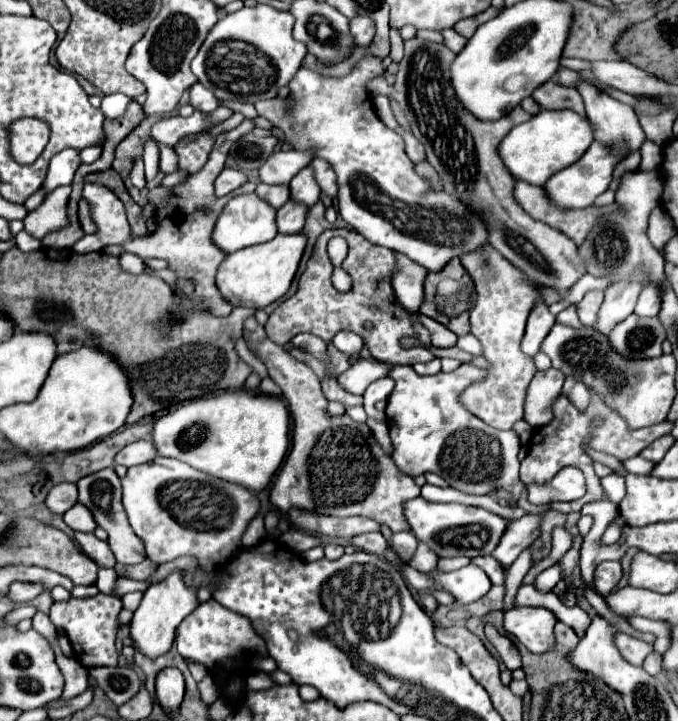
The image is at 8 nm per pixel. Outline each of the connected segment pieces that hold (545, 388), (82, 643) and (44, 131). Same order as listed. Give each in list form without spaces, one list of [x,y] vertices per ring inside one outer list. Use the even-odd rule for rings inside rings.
[[[558,369],[538,371],[538,375],[532,379],[524,403],[523,419],[532,427],[542,427],[550,421],[552,411],[550,405],[560,395],[564,383],[564,373],[558,373]]]
[[[102,595],[88,599],[70,598],[67,602],[55,602],[50,609],[49,618],[56,627],[62,627],[72,643],[74,657],[84,667],[94,665],[110,665],[114,667],[118,661],[116,651],[116,631],[118,631],[118,613],[122,611],[122,601],[118,597]]]
[[[18,119],[12,123],[12,157],[20,165],[32,165],[48,143],[50,129],[38,119]],[[28,121],[28,133],[26,133]]]

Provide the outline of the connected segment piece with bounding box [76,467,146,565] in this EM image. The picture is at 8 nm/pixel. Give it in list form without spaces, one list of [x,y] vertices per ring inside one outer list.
[[[102,469],[98,473],[90,473],[86,477],[82,477],[78,483],[78,501],[82,505],[86,505],[96,523],[106,529],[108,533],[108,545],[116,557],[118,563],[124,563],[124,565],[136,565],[136,563],[142,563],[146,559],[146,549],[144,549],[144,541],[132,531],[130,523],[128,523],[128,517],[126,517],[126,511],[122,507],[122,489],[120,489],[120,479],[118,475],[114,473],[114,469]]]

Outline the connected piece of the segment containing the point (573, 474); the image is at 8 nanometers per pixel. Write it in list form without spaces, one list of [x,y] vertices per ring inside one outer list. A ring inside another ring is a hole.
[[[560,469],[548,485],[528,485],[528,501],[544,505],[548,501],[574,501],[584,495],[584,477],[580,469]]]

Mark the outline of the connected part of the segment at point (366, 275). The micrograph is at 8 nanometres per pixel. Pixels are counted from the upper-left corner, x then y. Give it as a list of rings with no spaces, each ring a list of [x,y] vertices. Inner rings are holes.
[[[328,229],[324,231],[312,251],[312,257],[306,263],[306,269],[298,281],[298,291],[280,303],[268,317],[264,329],[270,341],[276,345],[286,345],[294,335],[298,333],[312,333],[322,337],[324,341],[332,341],[332,337],[342,331],[354,331],[362,333],[366,339],[366,345],[372,353],[374,359],[392,363],[392,365],[414,365],[414,363],[426,363],[432,361],[434,355],[428,349],[416,347],[416,349],[402,349],[400,347],[400,337],[404,335],[414,335],[412,329],[412,317],[410,313],[396,301],[394,289],[390,285],[392,281],[392,271],[394,271],[394,255],[390,249],[374,245],[366,241],[360,233],[354,229]],[[340,235],[348,241],[348,255],[342,263],[342,269],[352,277],[352,289],[346,293],[340,293],[332,285],[332,263],[326,253],[326,243],[330,237]],[[372,321],[374,329],[364,331],[362,323]]]

